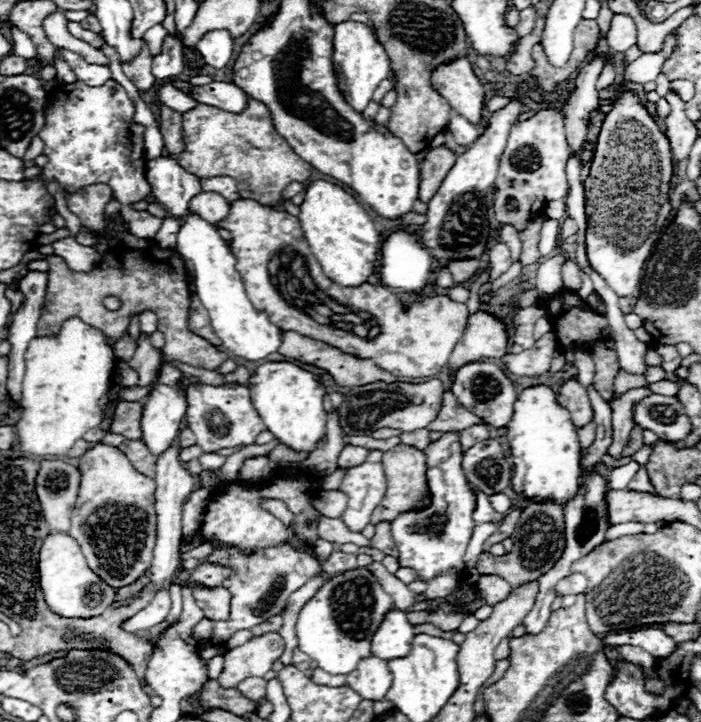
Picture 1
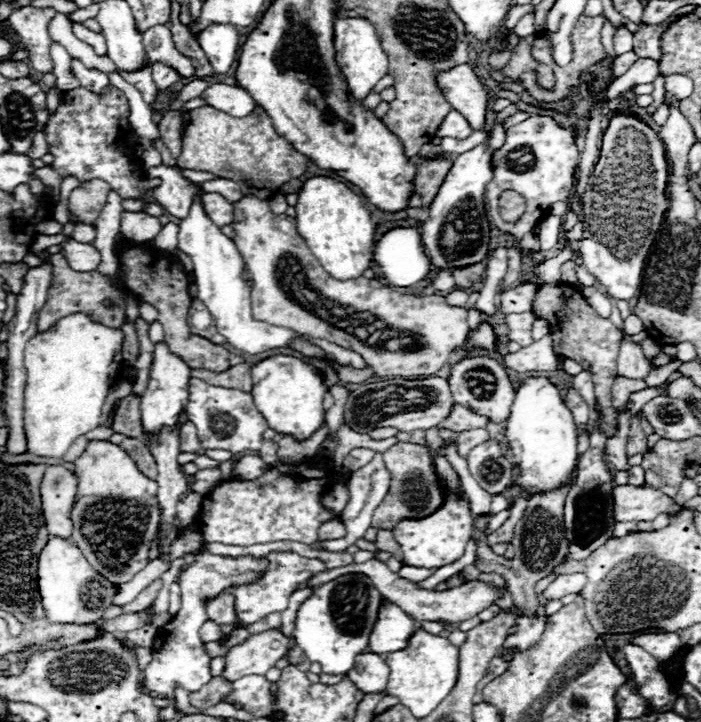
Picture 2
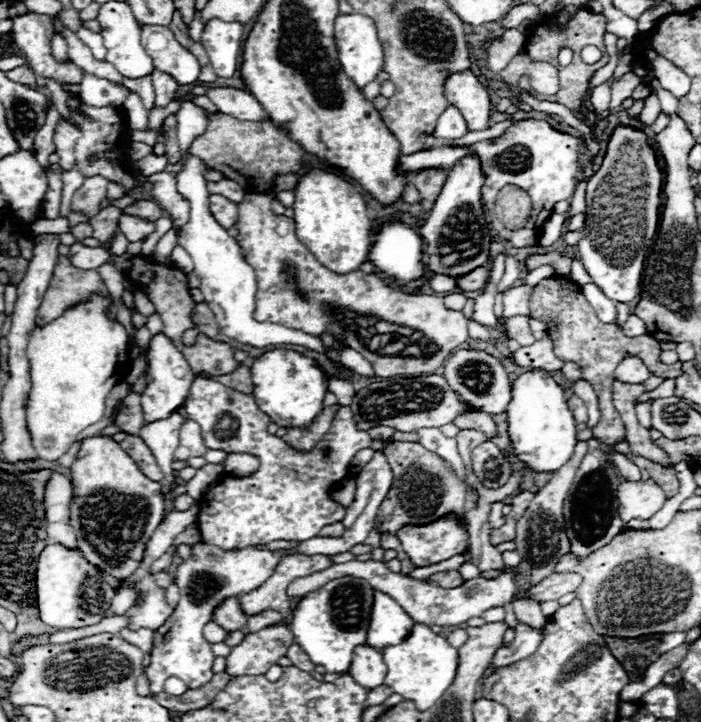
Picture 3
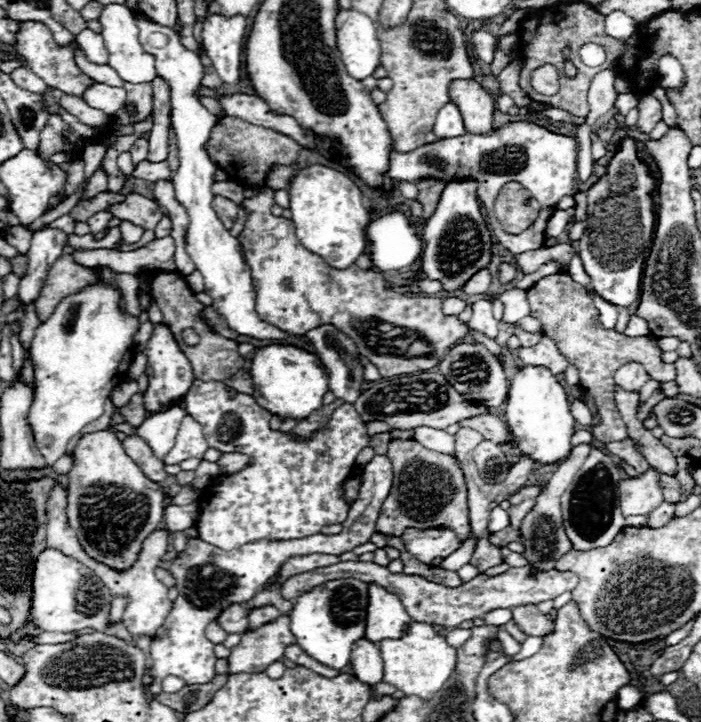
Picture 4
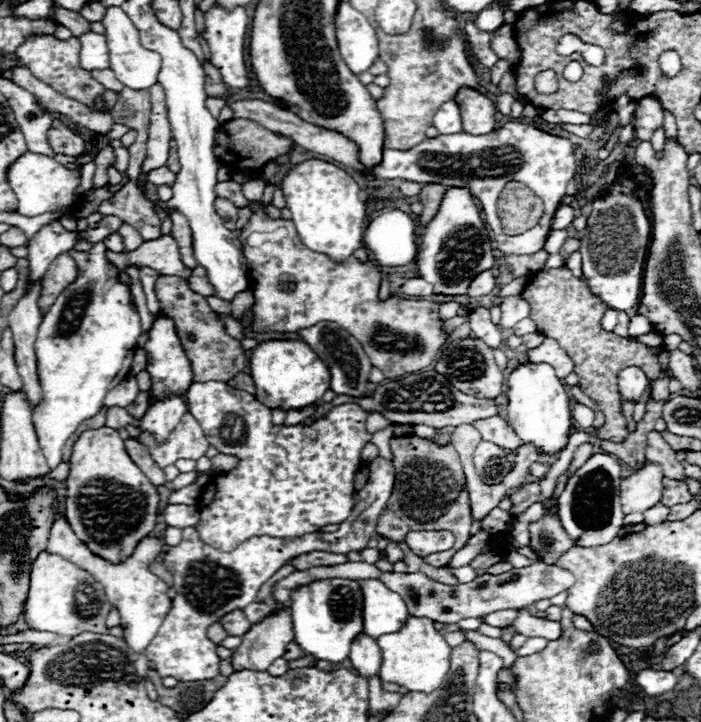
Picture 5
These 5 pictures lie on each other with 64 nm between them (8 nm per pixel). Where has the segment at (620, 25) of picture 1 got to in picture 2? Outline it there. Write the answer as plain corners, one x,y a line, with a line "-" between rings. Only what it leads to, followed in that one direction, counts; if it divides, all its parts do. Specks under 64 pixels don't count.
626,28
616,30
616,36
614,36
614,52
620,56
624,52
630,52
632,48
634,48
634,36

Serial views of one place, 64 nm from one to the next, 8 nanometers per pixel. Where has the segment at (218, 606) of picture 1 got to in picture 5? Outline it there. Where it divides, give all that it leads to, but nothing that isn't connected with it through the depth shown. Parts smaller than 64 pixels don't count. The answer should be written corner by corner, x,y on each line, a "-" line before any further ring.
230,612
228,616
224,616
224,620
220,620
220,624
232,636
244,636
252,626
250,620
244,616
244,612

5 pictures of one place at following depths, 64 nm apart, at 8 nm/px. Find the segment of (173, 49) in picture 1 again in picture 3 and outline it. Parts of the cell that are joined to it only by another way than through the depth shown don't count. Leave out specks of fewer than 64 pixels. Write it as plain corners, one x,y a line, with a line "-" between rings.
156,70
152,74
152,82
154,82
154,94
156,94
154,106
156,108
168,106
174,100
174,94
176,94
178,84
172,80
172,76
162,74
162,72
156,72

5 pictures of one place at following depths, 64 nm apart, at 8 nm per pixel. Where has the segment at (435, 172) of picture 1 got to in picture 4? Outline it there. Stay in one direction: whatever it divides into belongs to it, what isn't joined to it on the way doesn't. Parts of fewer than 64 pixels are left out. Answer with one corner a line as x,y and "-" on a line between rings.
422,180
418,182
418,202
424,206
424,212
422,212
422,218
428,220
434,210
436,210
436,204
440,200
440,194
444,190
444,182
442,180

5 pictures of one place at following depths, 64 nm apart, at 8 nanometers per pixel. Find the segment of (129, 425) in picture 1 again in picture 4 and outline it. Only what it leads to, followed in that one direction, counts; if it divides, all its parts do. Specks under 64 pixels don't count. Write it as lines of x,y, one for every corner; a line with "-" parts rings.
142,392
134,394
134,396
132,396
132,400
130,400
126,406
122,406
122,408
120,408
120,412
122,412
124,420
126,420
130,426
138,428
138,426
144,422
144,416
146,416
146,408
144,408
144,394
142,394

